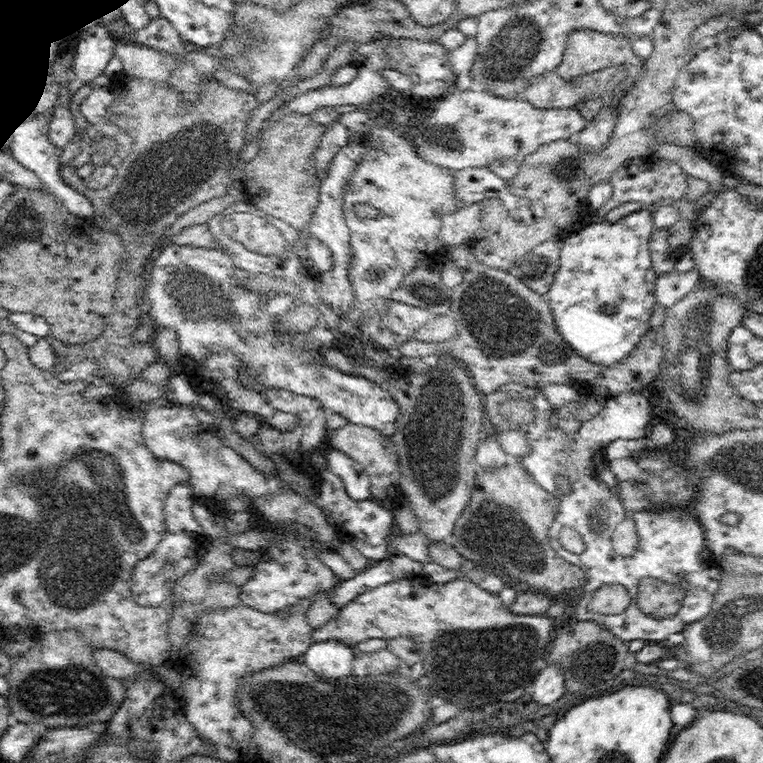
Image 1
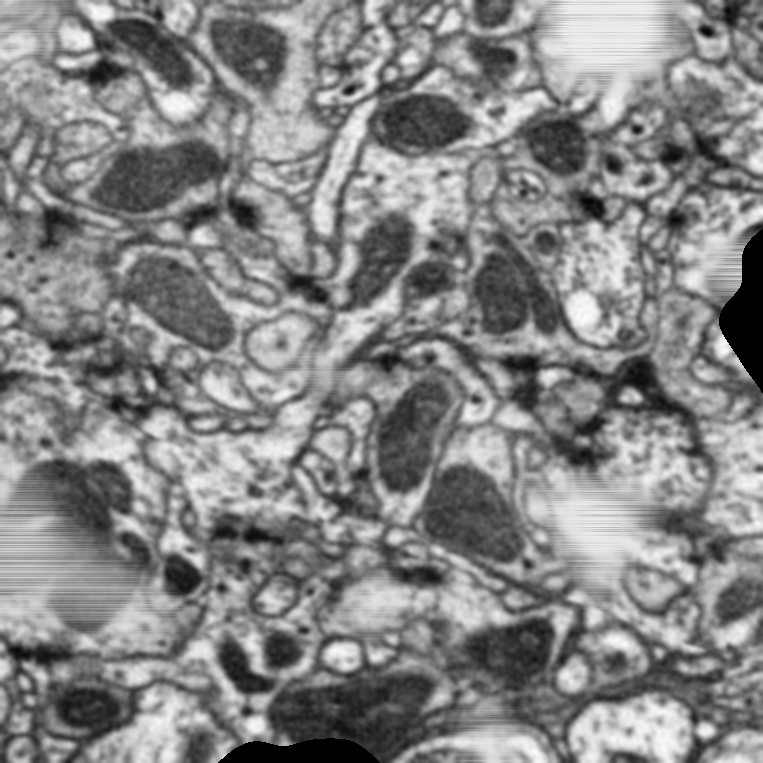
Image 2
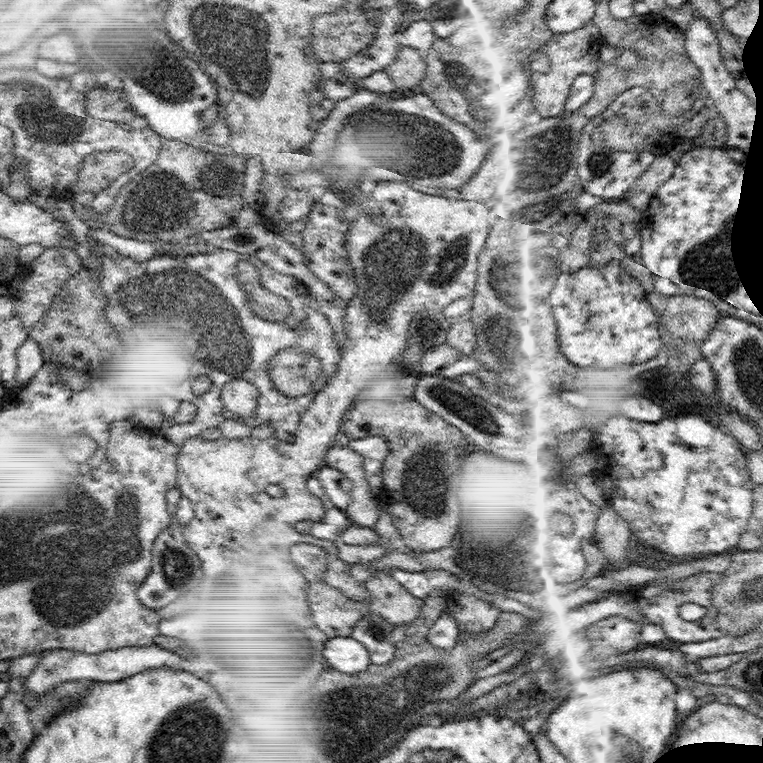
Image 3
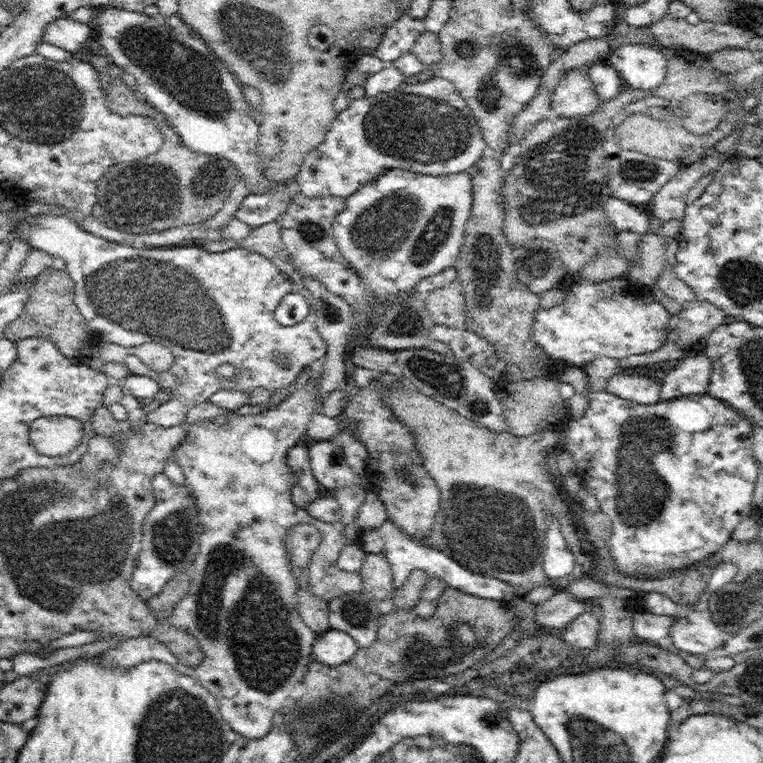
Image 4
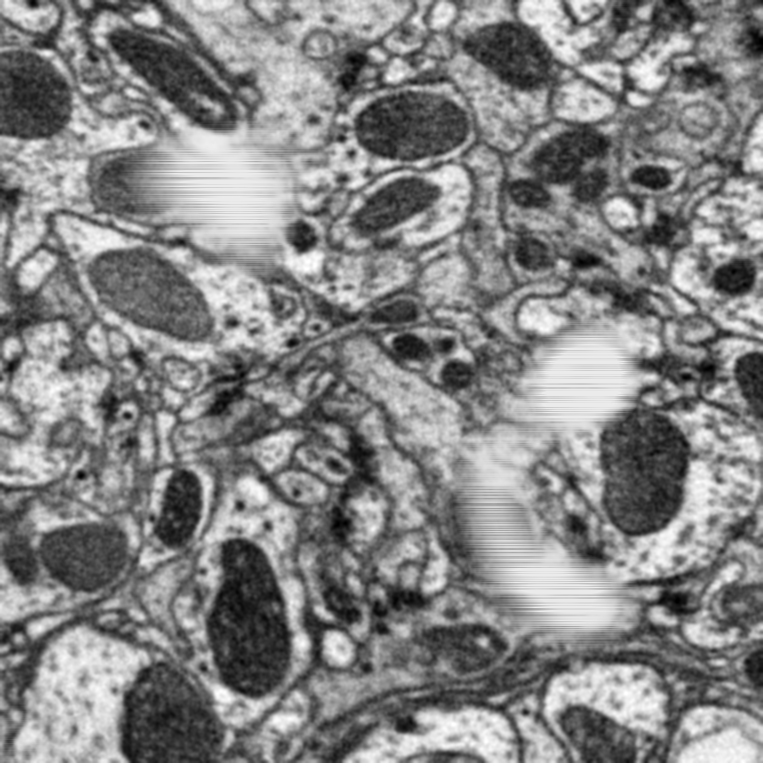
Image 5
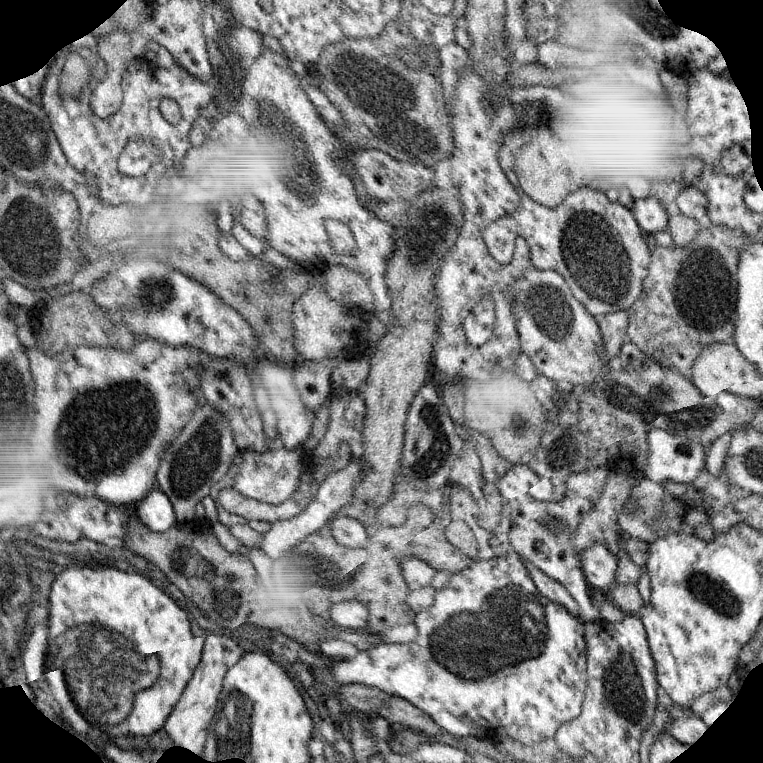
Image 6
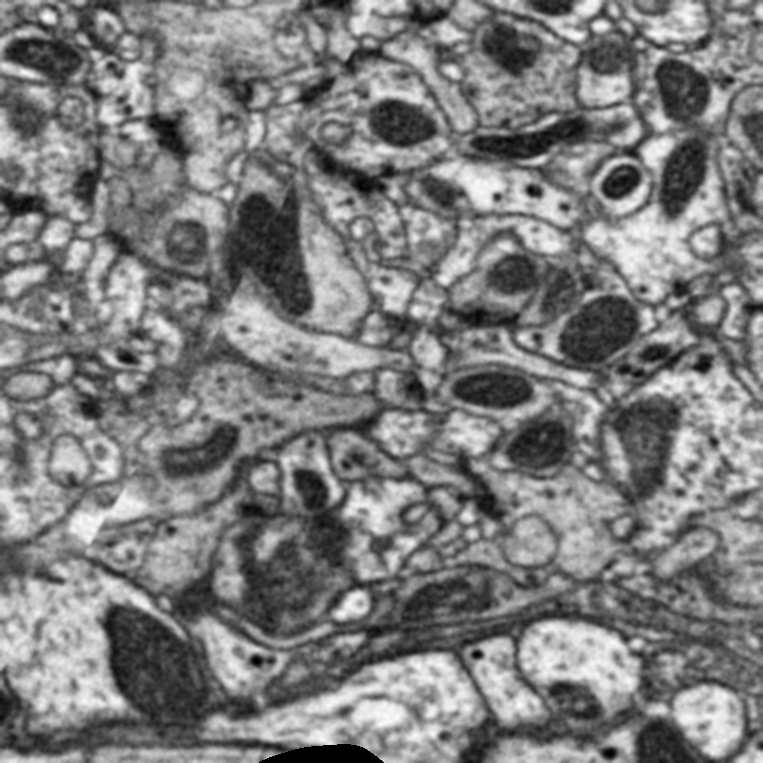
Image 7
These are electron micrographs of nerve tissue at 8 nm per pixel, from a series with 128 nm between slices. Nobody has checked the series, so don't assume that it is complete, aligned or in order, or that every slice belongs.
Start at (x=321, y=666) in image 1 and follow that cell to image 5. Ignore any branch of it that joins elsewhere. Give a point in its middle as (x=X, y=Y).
(x=337, y=650)

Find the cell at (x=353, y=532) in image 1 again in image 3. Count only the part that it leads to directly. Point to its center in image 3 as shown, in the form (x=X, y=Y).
(x=336, y=522)

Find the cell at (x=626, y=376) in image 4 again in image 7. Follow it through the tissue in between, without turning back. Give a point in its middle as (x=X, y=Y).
(x=608, y=322)

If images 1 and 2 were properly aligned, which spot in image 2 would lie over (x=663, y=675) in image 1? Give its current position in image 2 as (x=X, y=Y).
(x=692, y=695)

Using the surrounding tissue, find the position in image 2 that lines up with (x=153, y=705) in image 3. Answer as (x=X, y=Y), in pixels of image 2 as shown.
(x=167, y=708)

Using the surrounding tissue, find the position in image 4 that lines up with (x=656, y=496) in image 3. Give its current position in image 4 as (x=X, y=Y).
(x=652, y=485)

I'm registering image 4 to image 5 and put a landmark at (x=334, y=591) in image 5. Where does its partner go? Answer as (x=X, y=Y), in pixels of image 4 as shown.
(x=341, y=590)

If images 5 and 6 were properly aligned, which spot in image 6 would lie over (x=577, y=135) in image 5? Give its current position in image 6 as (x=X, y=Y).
(x=690, y=388)

